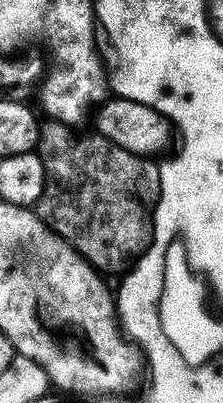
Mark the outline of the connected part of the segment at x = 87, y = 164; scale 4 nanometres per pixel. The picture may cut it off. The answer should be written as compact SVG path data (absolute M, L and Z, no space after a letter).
M48 119L41 124L34 152L44 164L44 186L34 212L98 271L109 269L120 275L135 266L154 240L160 165L106 143L99 135L79 137L76 133L61 121Z

